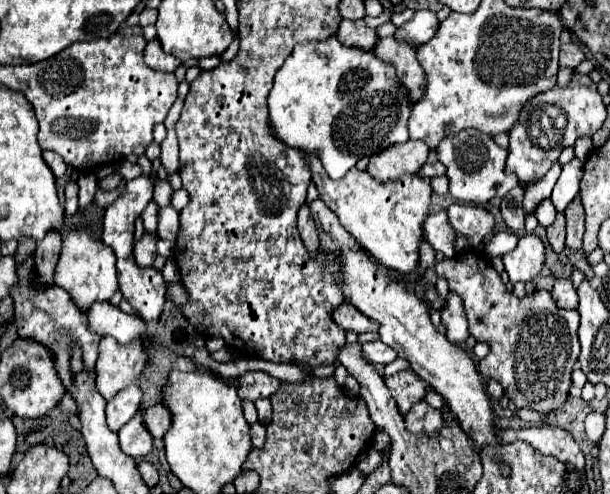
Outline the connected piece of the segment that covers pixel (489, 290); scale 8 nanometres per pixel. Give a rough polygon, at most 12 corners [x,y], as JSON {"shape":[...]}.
{"shape":[[419,244],[463,298],[469,334],[489,344],[483,378],[517,408],[569,398],[579,314],[547,290],[509,292],[477,248],[443,262]]}

